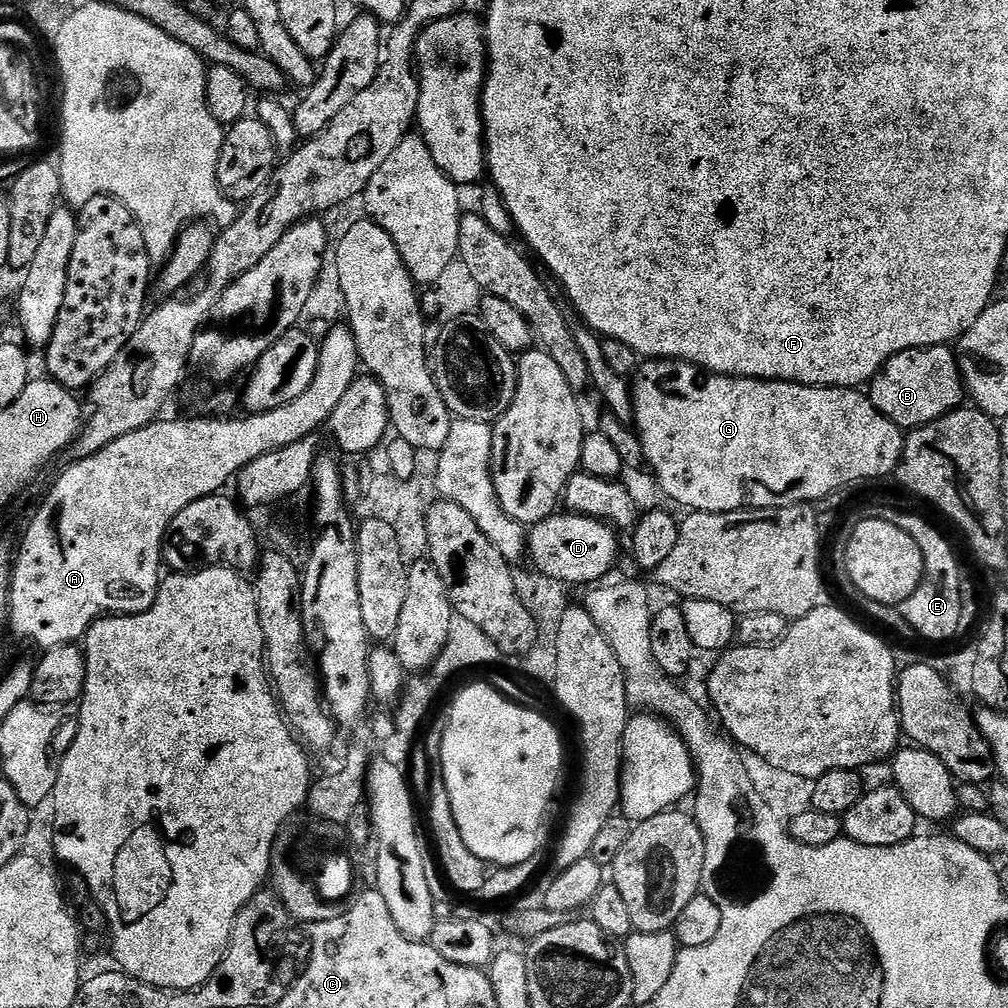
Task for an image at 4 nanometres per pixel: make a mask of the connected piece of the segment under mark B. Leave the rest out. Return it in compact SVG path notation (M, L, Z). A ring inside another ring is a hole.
M946 344L930 346L929 348L911 348L905 352L894 354L884 363L877 376L870 381L871 388L870 399L872 405L886 418L890 418L890 422L897 424L901 430L920 428L924 424L934 422L946 414L955 412L966 400L964 379L956 361L956 352Z

